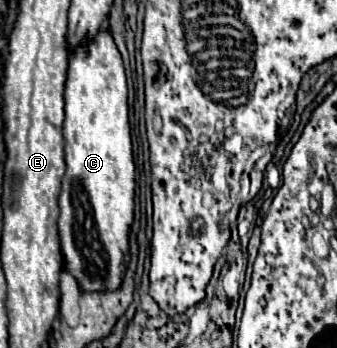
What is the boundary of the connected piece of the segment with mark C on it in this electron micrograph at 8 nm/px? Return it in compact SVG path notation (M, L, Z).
M99 32L91 40L91 46L81 46L71 56L63 110L67 170L59 194L59 240L65 270L77 280L83 292L111 292L121 286L129 266L135 164L129 132L127 80L121 54L109 32Z

